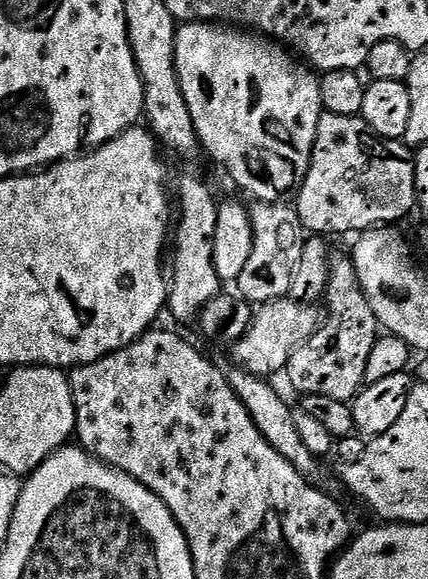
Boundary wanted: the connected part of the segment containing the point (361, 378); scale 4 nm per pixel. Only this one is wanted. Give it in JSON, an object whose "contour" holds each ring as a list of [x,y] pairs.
{"contour":[[[332,257],[325,306],[329,313],[324,317],[323,325],[313,337],[305,340],[305,344],[301,344],[301,348],[293,352],[285,377],[291,381],[293,389],[299,390],[300,395],[329,396],[333,400],[352,403],[365,385],[369,352],[373,352],[381,327],[361,288],[357,268],[350,257]]]}

